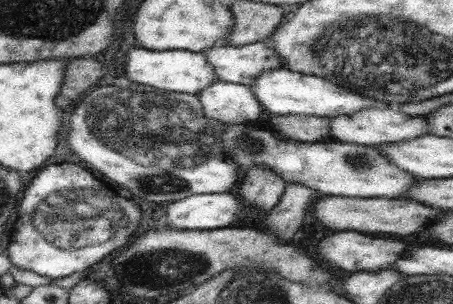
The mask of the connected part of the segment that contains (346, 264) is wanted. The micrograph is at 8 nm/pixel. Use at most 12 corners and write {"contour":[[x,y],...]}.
{"contour":[[341,230],[316,243],[322,263],[379,272],[415,239],[371,239]]}

